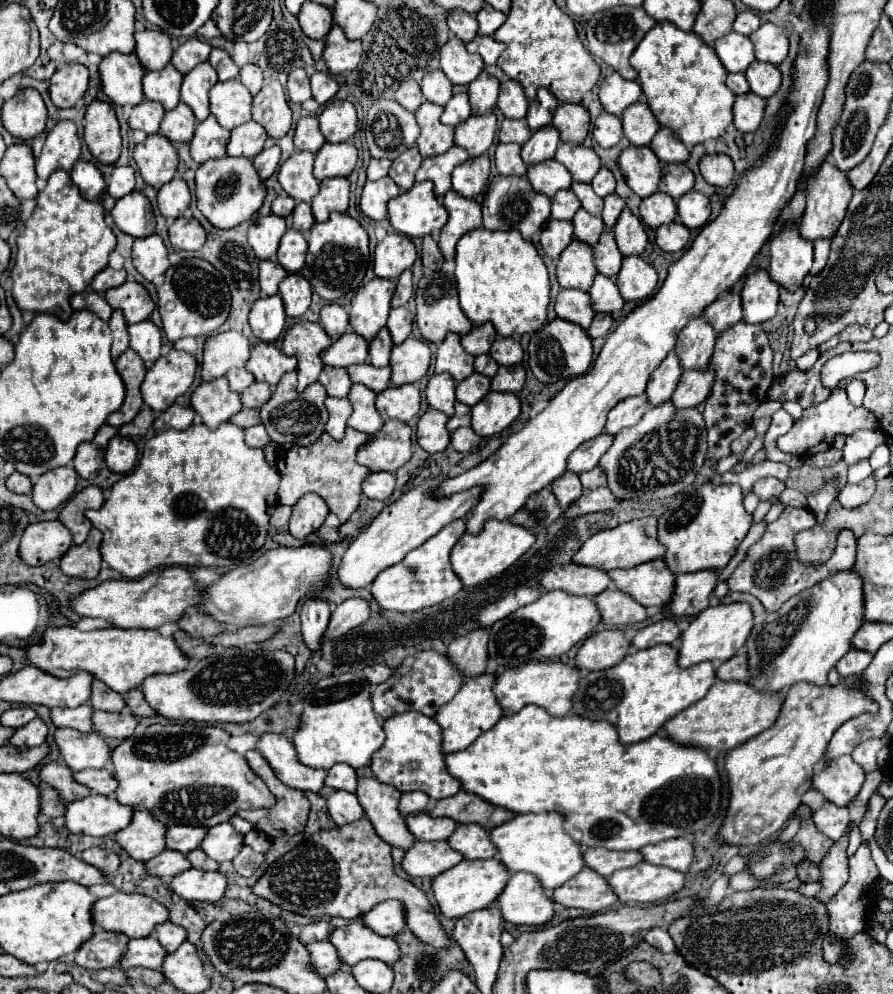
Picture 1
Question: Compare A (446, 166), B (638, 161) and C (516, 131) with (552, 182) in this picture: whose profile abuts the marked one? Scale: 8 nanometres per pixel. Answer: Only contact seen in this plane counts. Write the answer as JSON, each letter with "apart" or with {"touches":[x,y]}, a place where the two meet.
{"A":"apart","B":"apart","C":"apart"}

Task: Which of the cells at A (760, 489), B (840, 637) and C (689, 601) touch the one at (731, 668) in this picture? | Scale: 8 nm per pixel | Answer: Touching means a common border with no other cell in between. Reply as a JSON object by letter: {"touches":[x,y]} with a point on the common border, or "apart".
{"A":"apart","B":{"touches":[747,664]},"C":"apart"}

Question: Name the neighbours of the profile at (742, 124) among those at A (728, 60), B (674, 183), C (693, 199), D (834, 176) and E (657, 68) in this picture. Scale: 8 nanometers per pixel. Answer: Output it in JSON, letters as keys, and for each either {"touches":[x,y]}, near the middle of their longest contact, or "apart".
{"A":"apart","B":"apart","C":"apart","D":"apart","E":{"touches":[731,111]}}

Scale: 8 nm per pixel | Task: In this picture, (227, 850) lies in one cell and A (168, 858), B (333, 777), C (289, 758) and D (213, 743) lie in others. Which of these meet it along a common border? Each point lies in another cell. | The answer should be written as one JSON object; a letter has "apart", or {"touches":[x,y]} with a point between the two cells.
{"A":"apart","B":"apart","C":"apart","D":{"touches":[218,823]}}

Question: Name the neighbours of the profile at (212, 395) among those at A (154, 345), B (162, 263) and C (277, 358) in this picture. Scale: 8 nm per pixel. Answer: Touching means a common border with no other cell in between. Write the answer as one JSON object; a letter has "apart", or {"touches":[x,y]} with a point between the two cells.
{"A":"apart","B":"apart","C":"apart"}

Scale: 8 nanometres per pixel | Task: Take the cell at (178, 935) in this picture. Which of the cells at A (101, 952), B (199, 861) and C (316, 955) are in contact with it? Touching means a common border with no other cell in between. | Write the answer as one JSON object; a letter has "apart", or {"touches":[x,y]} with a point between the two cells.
{"A":"apart","B":"apart","C":"apart"}

